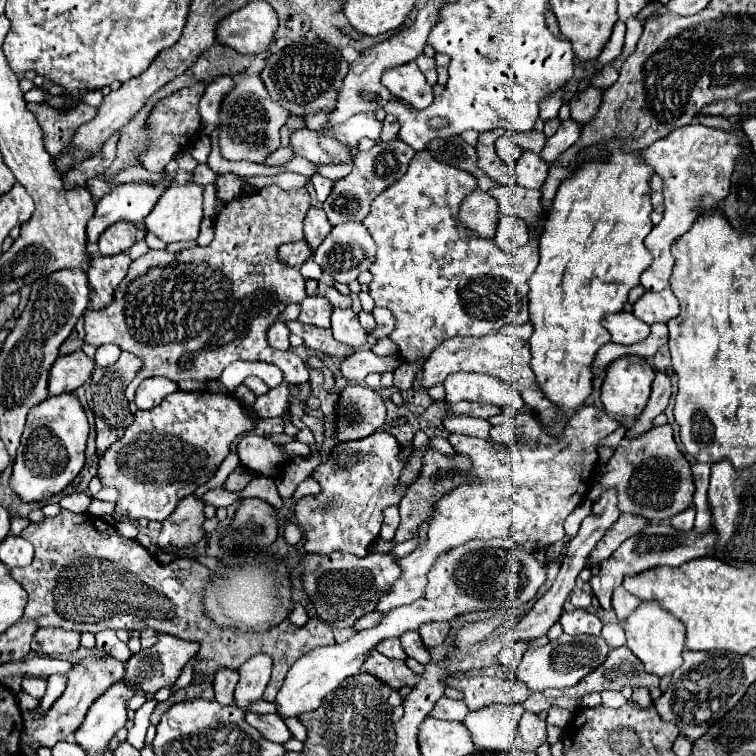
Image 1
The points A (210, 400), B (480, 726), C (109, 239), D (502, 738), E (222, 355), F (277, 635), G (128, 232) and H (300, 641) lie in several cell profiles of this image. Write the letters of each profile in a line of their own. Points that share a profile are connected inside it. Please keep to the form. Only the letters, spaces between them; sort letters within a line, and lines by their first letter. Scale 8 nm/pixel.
A
B D
C G
E
F H

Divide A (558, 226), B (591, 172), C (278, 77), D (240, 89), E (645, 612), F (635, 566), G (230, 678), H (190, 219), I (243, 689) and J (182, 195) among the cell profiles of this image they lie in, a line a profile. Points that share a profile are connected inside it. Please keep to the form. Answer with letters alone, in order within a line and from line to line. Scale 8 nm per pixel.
A B
C
D
E
F
G
H J
I

